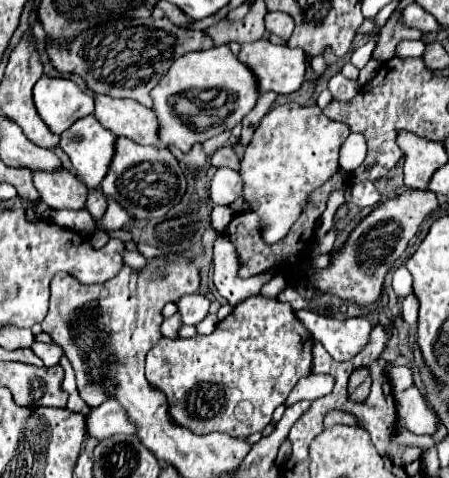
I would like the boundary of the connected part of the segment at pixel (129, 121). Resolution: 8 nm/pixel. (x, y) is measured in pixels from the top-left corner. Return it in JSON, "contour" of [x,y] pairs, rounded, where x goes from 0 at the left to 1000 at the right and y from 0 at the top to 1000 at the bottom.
{"contour":[[[214,201],[209,243],[258,285],[281,285],[316,305],[356,305],[347,238],[303,209]]]}

